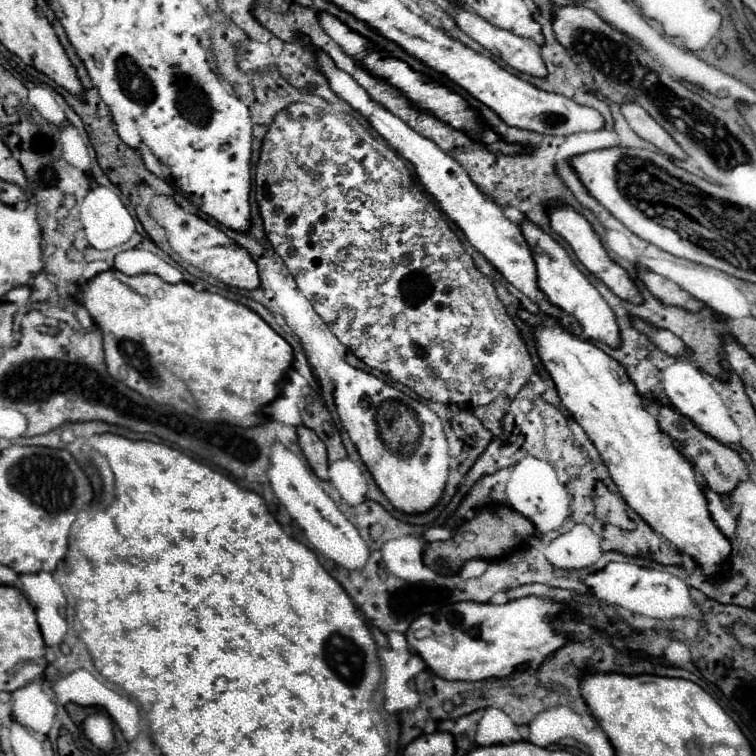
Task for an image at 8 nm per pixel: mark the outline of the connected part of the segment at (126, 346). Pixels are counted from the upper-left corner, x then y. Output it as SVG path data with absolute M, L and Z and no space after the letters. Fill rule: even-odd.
M108 269L80 285L78 291L80 303L104 335L108 373L140 395L156 403L170 403L196 419L228 421L238 427L258 425L264 419L262 407L278 397L280 383L292 365L292 347L258 313L216 293L194 291L186 281L172 285L158 275L126 277L116 269ZM170 385L186 385L190 399L170 395Z

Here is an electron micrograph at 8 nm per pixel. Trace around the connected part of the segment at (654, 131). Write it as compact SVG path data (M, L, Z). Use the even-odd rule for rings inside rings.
M622 103L620 111L636 135L640 135L648 143L656 145L660 151L664 151L666 155L670 155L674 159L686 159L686 153L680 149L680 145L676 145L676 141L666 133L666 129L662 125L658 125L642 105Z

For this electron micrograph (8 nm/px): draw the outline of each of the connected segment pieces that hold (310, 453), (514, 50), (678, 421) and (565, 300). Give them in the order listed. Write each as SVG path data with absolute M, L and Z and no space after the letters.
M298 425L296 431L298 431L298 441L302 447L302 453L308 459L310 467L314 469L314 473L320 479L326 481L328 479L328 455L326 455L326 447L324 447L322 439L304 425Z
M456 7L456 17L454 17L454 21L458 23L458 27L460 27L466 35L470 35L474 41L478 41L480 45L484 45L492 55L504 59L504 63L506 63L508 67L512 67L512 69L516 69L516 71L520 71L520 73L532 75L532 77L546 77L546 75L548 75L548 69L546 69L546 65L544 65L544 61L542 61L542 57L540 57L540 47L534 45L532 41L528 41L528 39L524 39L524 37L518 37L518 35L514 35L514 33L510 33L510 31L506 31L506 29L494 27L492 23L488 23L486 19L482 19L480 15L472 13L472 11L466 9L466 7Z
M656 405L656 411L658 411L658 423L660 423L662 431L666 431L672 437L676 449L692 463L692 467L700 475L704 475L704 479L706 479L706 483L708 483L708 487L712 491L728 493L728 491L732 491L738 485L738 481L748 479L748 467L746 467L746 463L740 459L740 455L734 449L730 449L730 447L722 445L720 441L708 437L692 421L688 421L688 417L680 415L678 411L674 411L670 407Z
M522 217L518 225L520 225L520 231L522 231L522 235L530 247L530 253L534 257L534 263L536 263L538 287L540 287L540 291L544 291L548 301L552 305L560 307L562 311L566 311L568 315L572 315L580 323L582 335L586 339L594 339L594 341L598 339L610 347L620 345L620 329L616 325L616 317L614 317L612 309L608 307L604 297L596 291L596 287L586 279L586 275L574 265L574 261L570 259L566 249L546 231L542 231L536 223L528 221L526 217Z

